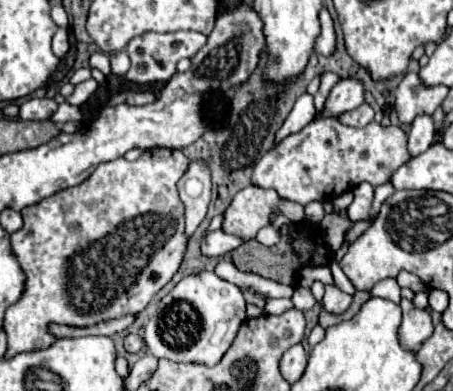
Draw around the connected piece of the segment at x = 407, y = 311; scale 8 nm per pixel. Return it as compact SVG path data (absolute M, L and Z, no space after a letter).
M402 299L400 307L402 307L402 325L398 329L398 339L400 339L402 347L406 347L408 351L416 353L420 349L420 345L434 331L432 317L430 317L428 311L416 309L412 305L412 301L408 301L408 299Z

